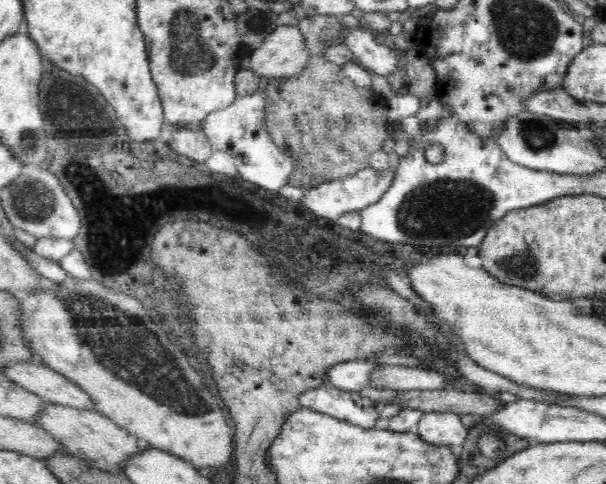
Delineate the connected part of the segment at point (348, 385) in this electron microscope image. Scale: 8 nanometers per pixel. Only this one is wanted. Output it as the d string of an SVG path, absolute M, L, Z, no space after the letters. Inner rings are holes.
M371 359L341 362L327 370L325 382L340 390L359 392L363 388L371 387L370 375L378 366L380 364Z

